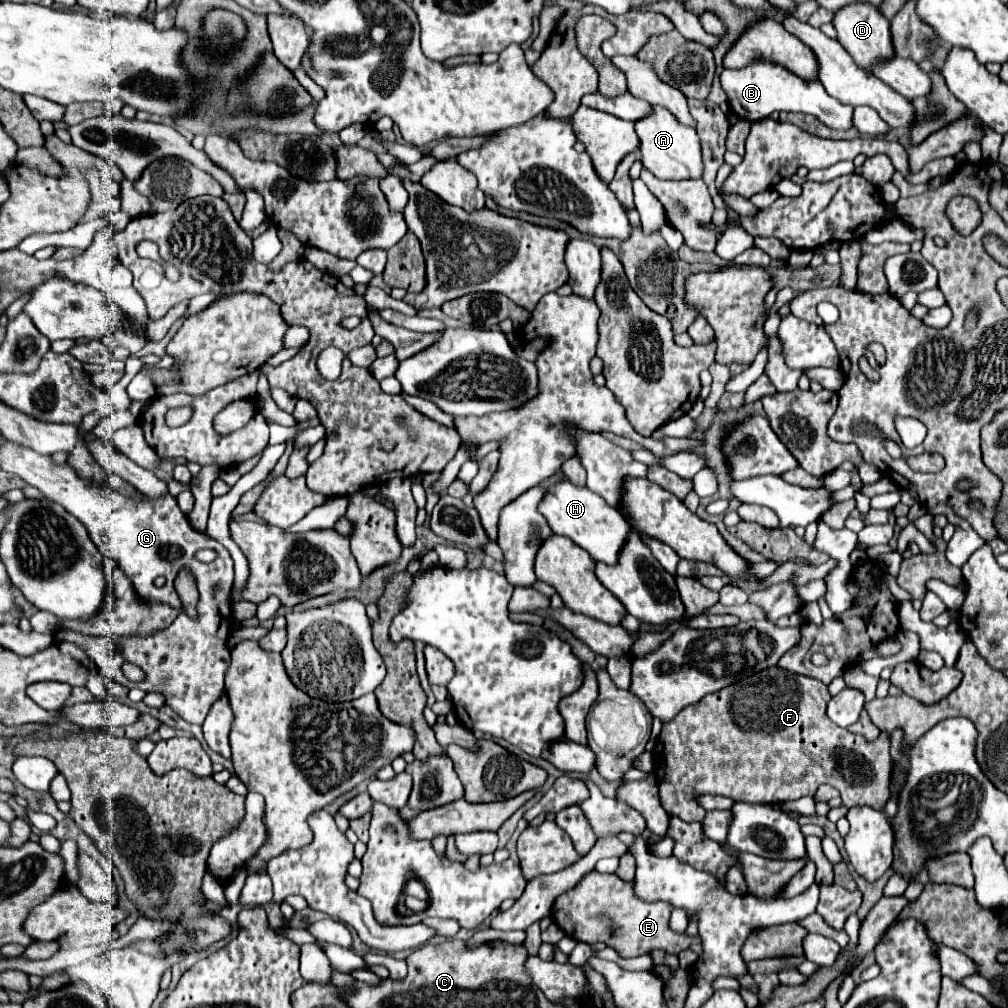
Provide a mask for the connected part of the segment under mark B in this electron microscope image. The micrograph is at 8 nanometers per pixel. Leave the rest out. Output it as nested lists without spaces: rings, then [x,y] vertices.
[[[755,61],[745,69],[733,71],[725,69],[721,73],[721,85],[727,93],[731,111],[745,121],[759,121],[769,117],[773,111],[799,111],[817,117],[831,131],[847,131],[853,127],[853,107],[839,103],[831,95],[827,95],[825,87],[819,81],[803,81],[791,71],[777,67],[769,61]]]

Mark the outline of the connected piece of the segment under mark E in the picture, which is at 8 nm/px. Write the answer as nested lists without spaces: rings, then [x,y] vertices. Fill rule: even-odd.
[[[597,871],[583,877],[575,889],[559,895],[553,905],[553,917],[569,937],[585,943],[603,941],[621,957],[639,957],[651,949],[679,953],[695,943],[697,937],[689,939],[685,933],[673,933],[669,929],[669,915],[671,907],[667,907],[667,903],[641,903],[641,899],[635,899],[631,883]],[[609,929],[615,933],[609,933]]]

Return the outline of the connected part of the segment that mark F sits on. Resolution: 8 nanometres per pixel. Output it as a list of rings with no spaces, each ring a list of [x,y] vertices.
[[[769,667],[761,673],[755,673],[751,677],[745,677],[729,687],[723,687],[715,693],[709,693],[705,695],[699,703],[695,705],[689,705],[685,709],[681,709],[671,721],[663,723],[663,729],[661,729],[661,735],[655,743],[655,777],[659,781],[659,797],[661,797],[661,805],[665,807],[665,811],[669,815],[675,815],[683,821],[699,821],[705,819],[705,809],[699,805],[699,797],[701,795],[725,795],[725,797],[731,797],[733,801],[745,801],[745,803],[785,803],[785,801],[795,801],[799,797],[813,797],[817,787],[821,783],[827,783],[827,785],[833,785],[835,789],[839,789],[841,793],[841,799],[843,799],[843,805],[845,807],[855,807],[855,805],[873,805],[875,809],[881,809],[885,805],[885,801],[889,799],[889,783],[891,783],[891,757],[889,757],[889,733],[887,731],[881,731],[879,739],[875,741],[867,741],[863,735],[855,735],[843,727],[837,727],[835,723],[831,723],[831,719],[825,715],[825,707],[827,707],[827,701],[831,699],[829,695],[829,689],[825,683],[819,683],[811,677],[805,677],[805,675],[797,675],[797,673],[789,673],[789,671],[783,671],[779,667]]]

